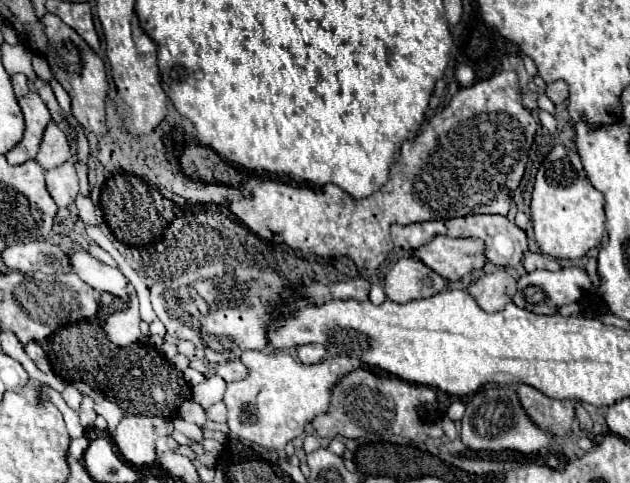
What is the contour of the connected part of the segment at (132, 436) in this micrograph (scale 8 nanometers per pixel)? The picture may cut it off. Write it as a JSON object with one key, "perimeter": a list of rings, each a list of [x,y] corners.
{"perimeter":[[[125,416],[113,430],[113,442],[127,462],[133,466],[145,466],[155,462],[155,440],[169,436],[173,422],[167,418]]]}

